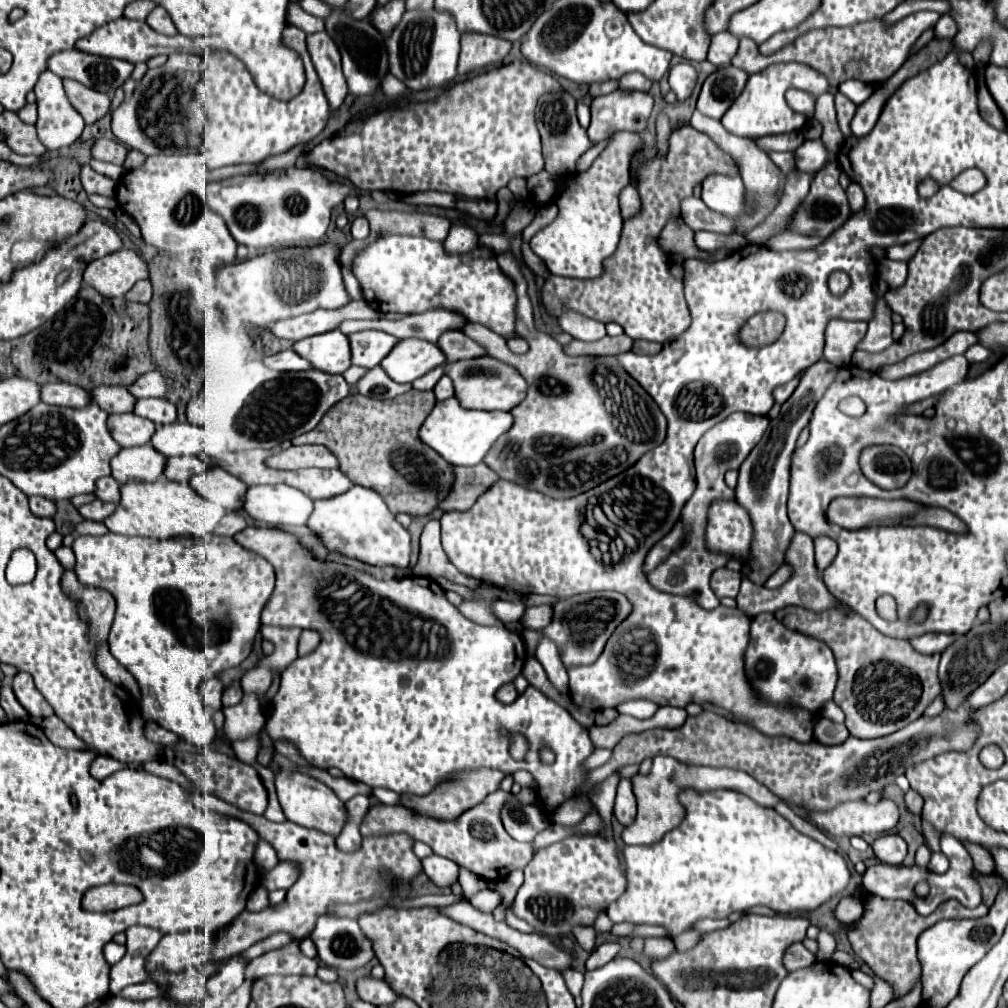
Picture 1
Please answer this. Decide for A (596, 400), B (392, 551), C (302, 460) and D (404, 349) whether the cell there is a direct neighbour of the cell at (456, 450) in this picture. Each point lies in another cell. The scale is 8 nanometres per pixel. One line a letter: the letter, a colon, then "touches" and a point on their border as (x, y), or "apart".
A: touches (499, 436)
B: apart
C: apart
D: apart

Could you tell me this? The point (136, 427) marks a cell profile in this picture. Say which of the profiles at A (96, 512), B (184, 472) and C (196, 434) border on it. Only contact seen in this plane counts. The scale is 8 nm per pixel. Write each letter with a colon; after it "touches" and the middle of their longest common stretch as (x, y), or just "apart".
A: apart
B: apart
C: touches (153, 434)

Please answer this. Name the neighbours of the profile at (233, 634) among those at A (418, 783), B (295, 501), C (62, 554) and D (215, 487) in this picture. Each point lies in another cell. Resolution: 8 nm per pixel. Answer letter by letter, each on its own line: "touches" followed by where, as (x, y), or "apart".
A: touches (269, 563)
B: apart
C: touches (74, 556)
D: apart

